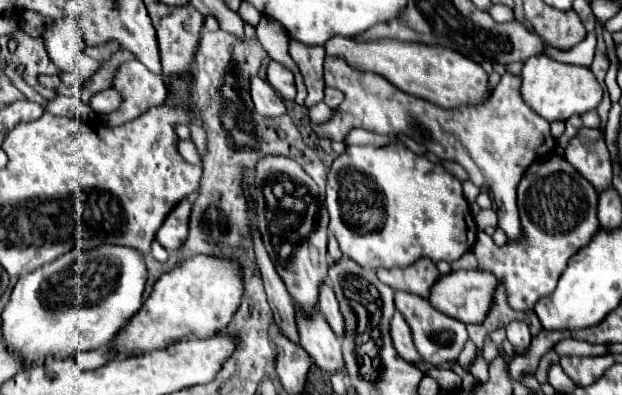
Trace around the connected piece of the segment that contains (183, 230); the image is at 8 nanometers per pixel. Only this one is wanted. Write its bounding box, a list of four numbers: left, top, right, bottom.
[157,200,191,250]

